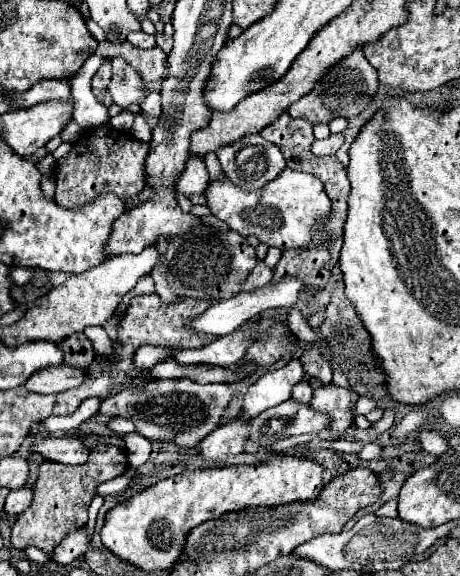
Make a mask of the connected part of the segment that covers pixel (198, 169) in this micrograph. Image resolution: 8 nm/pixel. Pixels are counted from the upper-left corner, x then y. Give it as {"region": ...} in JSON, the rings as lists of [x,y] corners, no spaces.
{"region":[[[189,157],[187,165],[185,165],[185,171],[179,177],[177,191],[183,197],[191,197],[191,195],[203,195],[207,187],[209,187],[209,175],[207,175],[203,159]]]}

